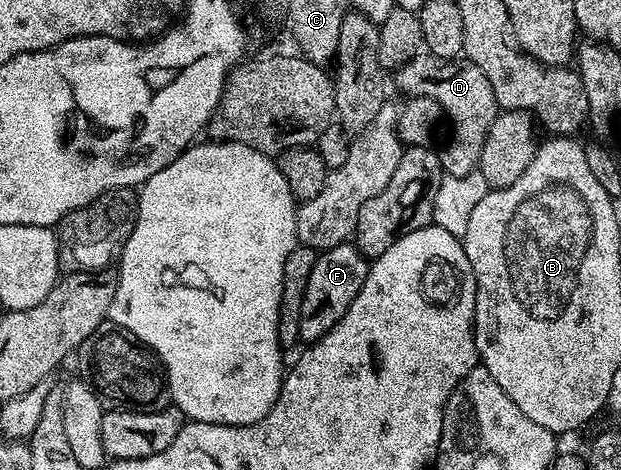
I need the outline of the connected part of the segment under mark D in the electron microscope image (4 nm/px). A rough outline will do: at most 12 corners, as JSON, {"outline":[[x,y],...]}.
{"outline":[[420,53],[396,69],[406,96],[439,101],[453,130],[442,172],[467,177],[499,114],[483,69]]}

